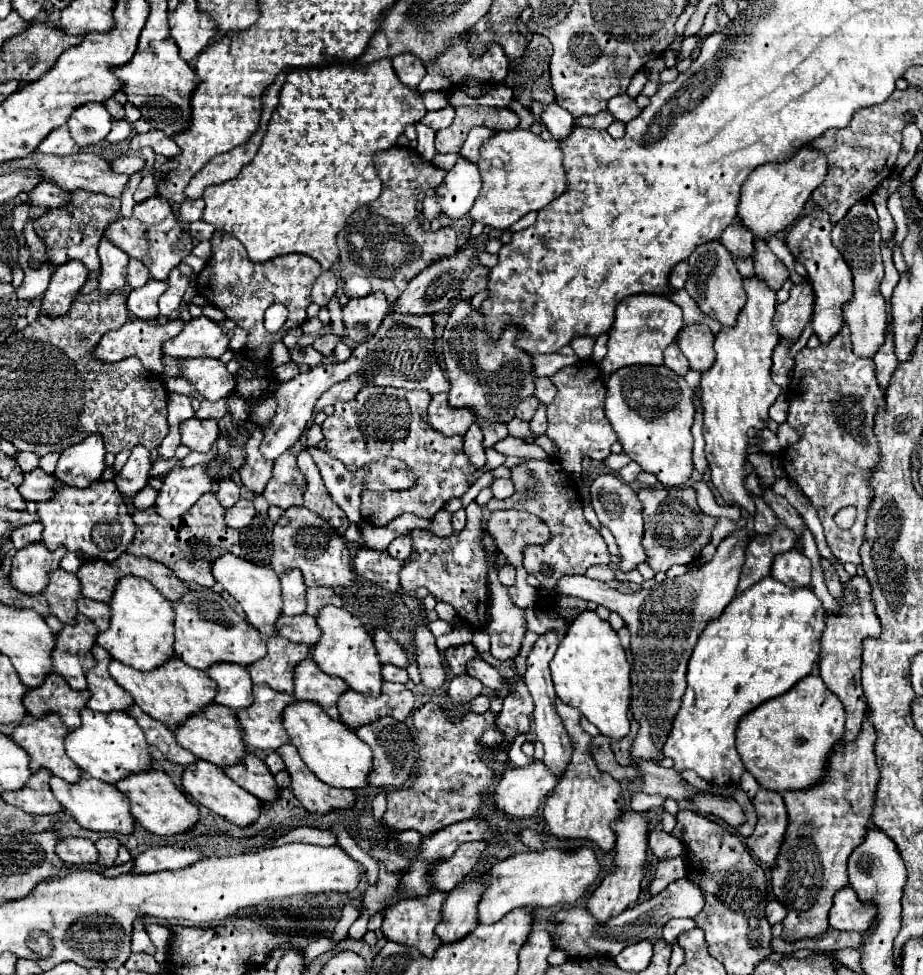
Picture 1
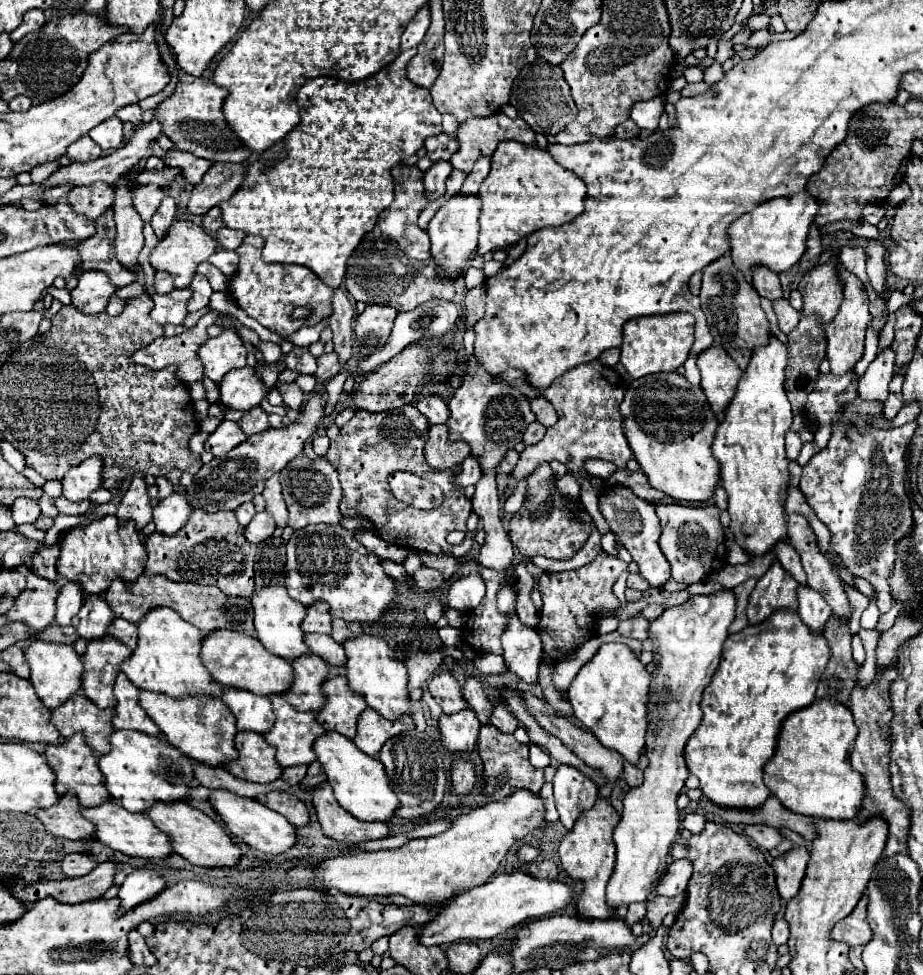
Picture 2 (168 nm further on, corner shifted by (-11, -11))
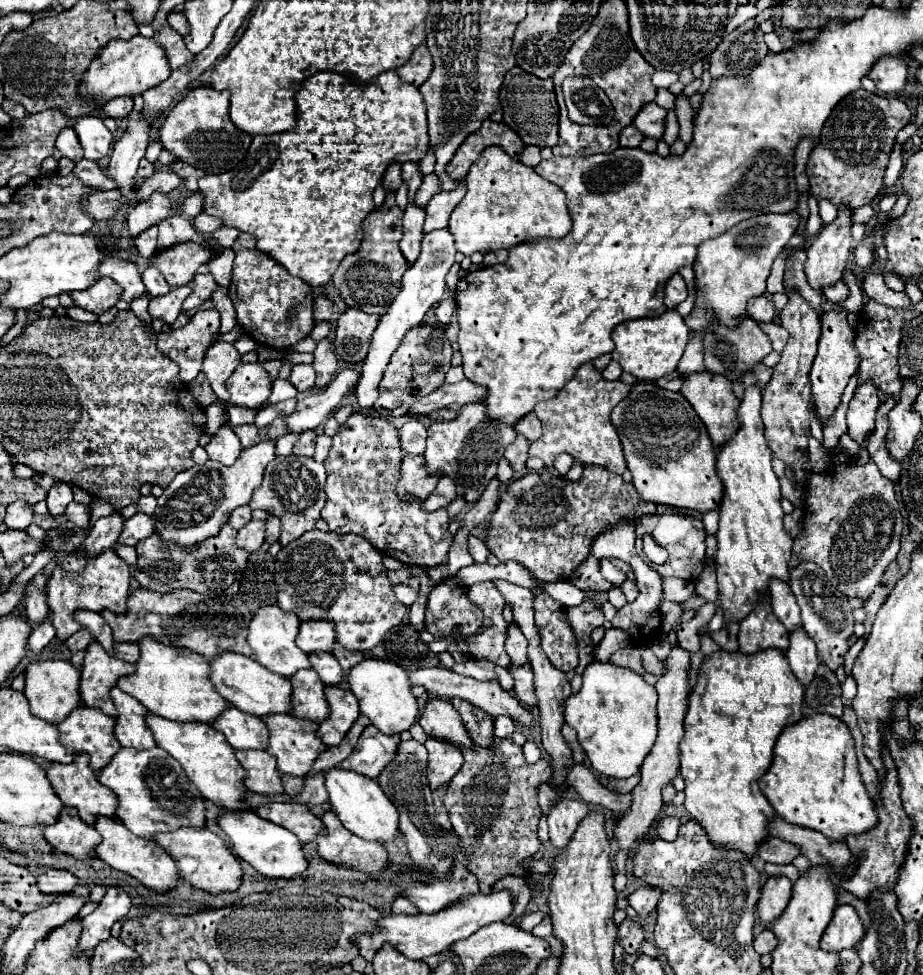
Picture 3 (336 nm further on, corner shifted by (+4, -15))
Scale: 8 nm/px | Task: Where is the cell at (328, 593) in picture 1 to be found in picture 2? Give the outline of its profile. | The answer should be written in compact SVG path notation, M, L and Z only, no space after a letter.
M333 619L333 633L331 637L337 641L337 643L345 643L349 639L355 639L363 633L363 627L359 623L345 623L341 619Z

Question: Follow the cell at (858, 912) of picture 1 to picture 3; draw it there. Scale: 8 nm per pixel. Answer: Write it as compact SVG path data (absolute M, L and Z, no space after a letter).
M840 905L836 909L836 915L832 923L826 927L820 947L824 951L842 951L850 949L860 941L860 935L864 935L864 925L852 905Z

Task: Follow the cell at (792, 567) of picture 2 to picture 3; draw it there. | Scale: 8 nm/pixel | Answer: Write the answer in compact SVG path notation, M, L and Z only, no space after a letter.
M770 579L770 595L772 595L774 613L788 627L788 631L800 625L800 607L796 603L790 585L782 579Z

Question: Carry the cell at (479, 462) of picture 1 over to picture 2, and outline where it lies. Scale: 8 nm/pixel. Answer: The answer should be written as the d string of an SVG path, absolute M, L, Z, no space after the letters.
M467 457L461 465L461 471L455 479L455 485L459 487L467 487L467 485L475 485L477 481L481 479L481 467L479 467L479 461L475 457Z

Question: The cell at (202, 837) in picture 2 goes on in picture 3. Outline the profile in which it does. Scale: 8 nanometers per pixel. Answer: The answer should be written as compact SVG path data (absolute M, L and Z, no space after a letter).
M178 827L174 831L168 833L158 833L154 837L156 843L160 843L168 855L176 861L178 865L178 873L184 881L188 881L190 885L204 889L208 893L222 893L222 891L234 891L240 887L242 881L242 869L240 863L236 859L236 855L232 853L232 849L226 845L224 839L220 839L218 835L214 835L212 831L204 829L204 827Z

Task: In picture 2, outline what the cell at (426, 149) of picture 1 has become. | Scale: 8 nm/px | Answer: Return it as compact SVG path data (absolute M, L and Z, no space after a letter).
M439 161L423 175L423 183L425 183L425 191L427 191L427 201L429 203L433 203L441 195L445 195L445 179L449 177L451 171L453 171L451 163Z

